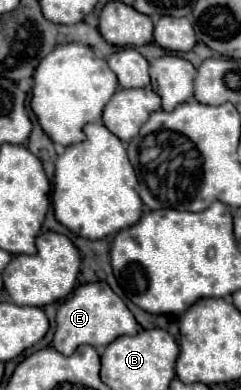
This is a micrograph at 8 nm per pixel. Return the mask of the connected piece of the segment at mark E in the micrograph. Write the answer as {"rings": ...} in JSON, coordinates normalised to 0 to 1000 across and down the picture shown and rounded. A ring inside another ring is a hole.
{"rings":[[[444,723],[336,728],[237,795],[237,841],[220,862],[220,892],[270,913],[303,908],[336,882],[419,892],[461,882],[494,862],[560,862],[577,831],[519,785],[519,774],[452,738]]]}

